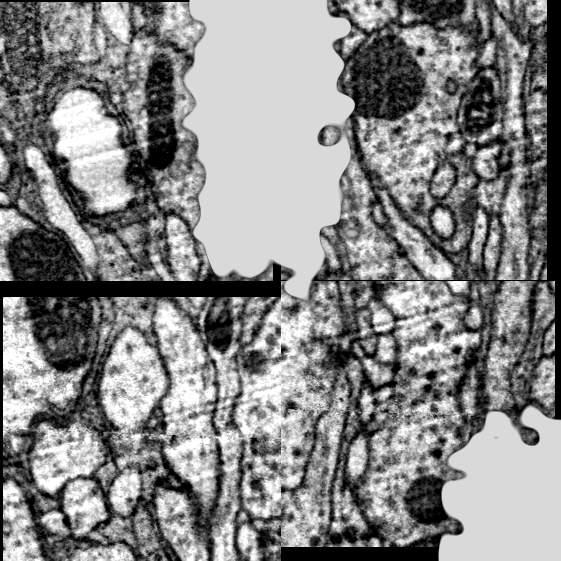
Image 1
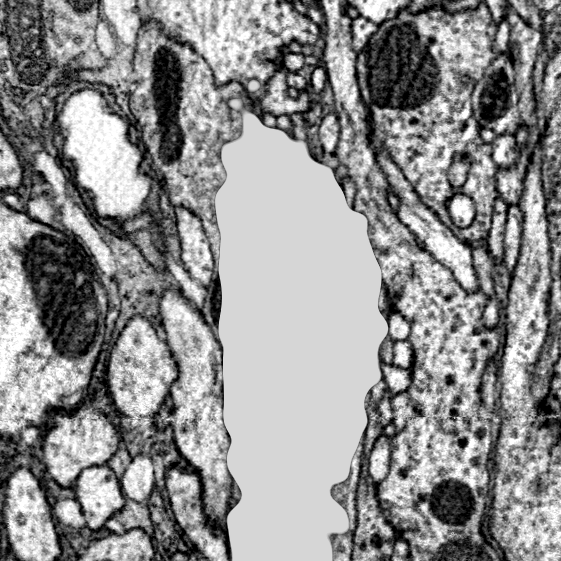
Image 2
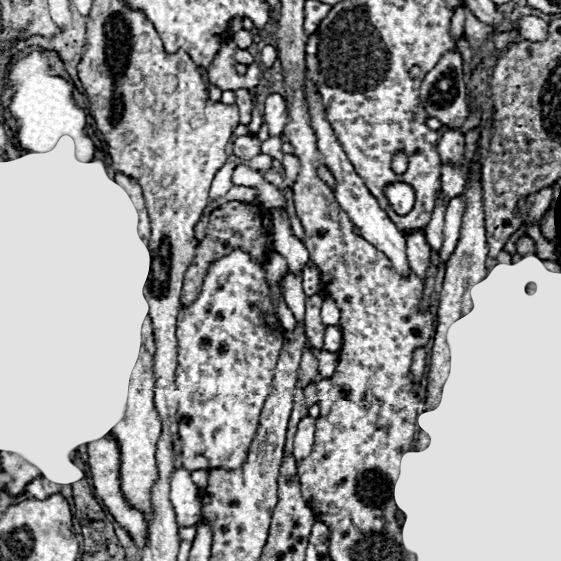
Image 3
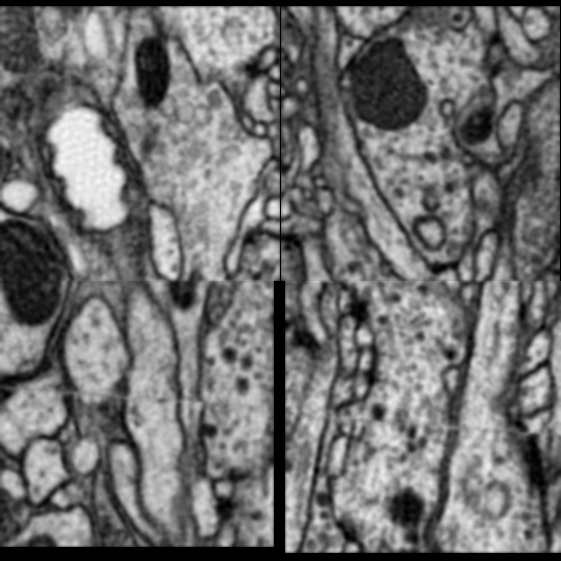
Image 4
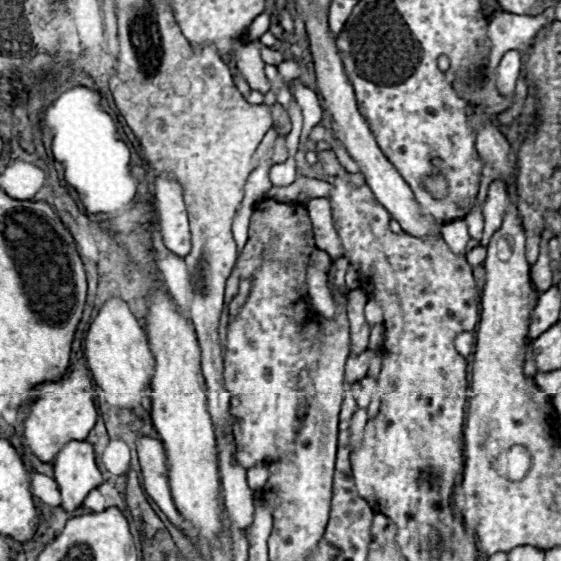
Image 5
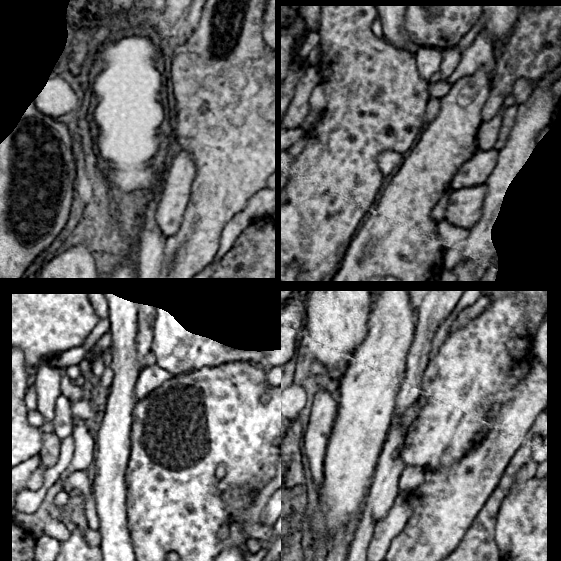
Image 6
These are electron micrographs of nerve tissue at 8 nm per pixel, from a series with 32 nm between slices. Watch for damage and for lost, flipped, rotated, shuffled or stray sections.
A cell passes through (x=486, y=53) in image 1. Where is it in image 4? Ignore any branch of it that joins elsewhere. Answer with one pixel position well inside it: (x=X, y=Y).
(x=496, y=54)

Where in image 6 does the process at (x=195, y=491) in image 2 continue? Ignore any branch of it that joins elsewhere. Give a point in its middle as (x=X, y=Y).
(x=325, y=409)

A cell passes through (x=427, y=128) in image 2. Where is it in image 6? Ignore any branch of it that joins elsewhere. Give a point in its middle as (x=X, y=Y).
(x=182, y=435)

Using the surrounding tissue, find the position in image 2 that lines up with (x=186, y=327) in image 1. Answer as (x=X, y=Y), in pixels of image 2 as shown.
(x=193, y=311)

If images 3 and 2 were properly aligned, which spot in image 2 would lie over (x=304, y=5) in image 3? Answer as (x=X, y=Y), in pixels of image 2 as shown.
(x=351, y=25)

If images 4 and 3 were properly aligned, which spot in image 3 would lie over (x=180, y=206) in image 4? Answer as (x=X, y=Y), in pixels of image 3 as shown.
(x=147, y=174)

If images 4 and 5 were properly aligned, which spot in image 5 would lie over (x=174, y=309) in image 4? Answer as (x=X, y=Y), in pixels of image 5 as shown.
(x=193, y=302)

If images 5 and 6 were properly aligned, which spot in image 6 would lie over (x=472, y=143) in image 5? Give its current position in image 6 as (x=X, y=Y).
(x=213, y=554)

